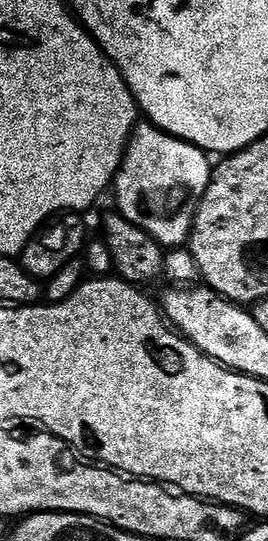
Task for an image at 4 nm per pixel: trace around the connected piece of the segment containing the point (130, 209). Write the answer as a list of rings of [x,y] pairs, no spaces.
[[[144,121],[137,126],[132,140],[124,150],[124,160],[114,180],[116,203],[119,214],[125,215],[134,225],[138,225],[150,237],[154,237],[165,249],[183,248],[192,234],[192,222],[196,216],[196,207],[203,199],[208,184],[212,182],[213,164],[208,163],[209,156],[193,143],[176,139],[167,131]]]

